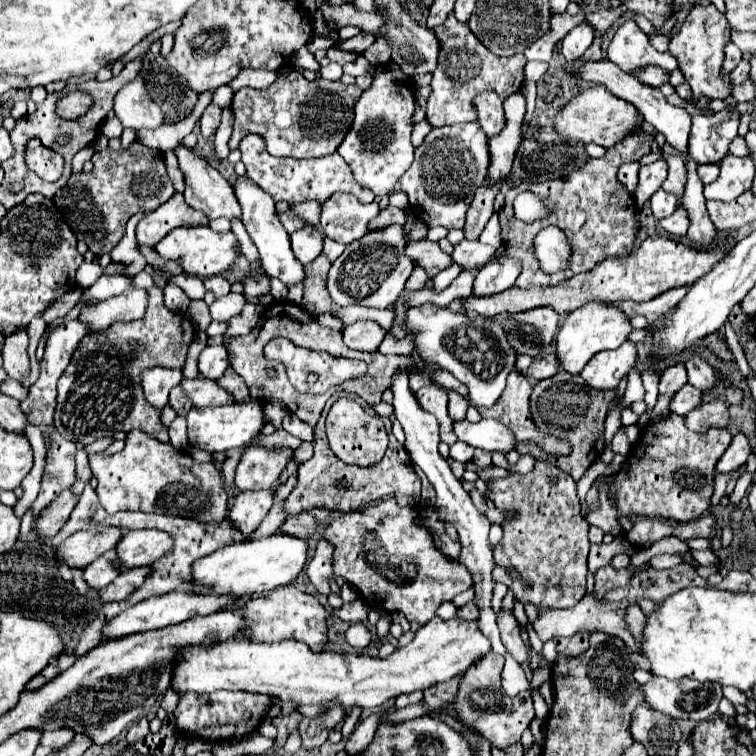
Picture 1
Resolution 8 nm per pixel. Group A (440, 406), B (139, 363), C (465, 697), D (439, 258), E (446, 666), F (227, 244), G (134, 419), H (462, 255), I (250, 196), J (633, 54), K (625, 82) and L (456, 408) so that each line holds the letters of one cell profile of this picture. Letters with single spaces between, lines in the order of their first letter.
A
B G
C
D
E
F
H
I
J
K
L

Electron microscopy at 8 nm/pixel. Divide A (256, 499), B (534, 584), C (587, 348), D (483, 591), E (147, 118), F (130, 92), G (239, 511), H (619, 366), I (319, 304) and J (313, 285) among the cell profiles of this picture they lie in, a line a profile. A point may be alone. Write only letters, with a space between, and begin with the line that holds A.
A G
B
C
D
E F
H
I J

